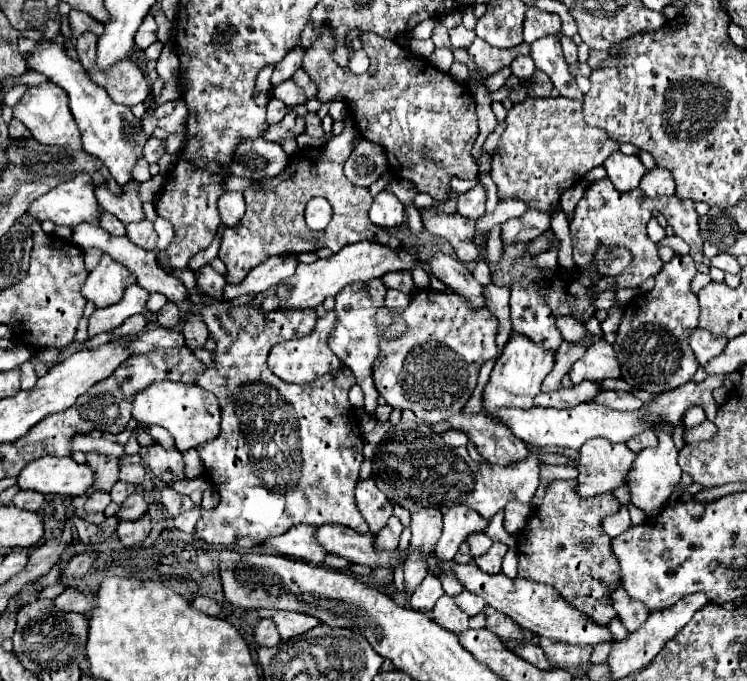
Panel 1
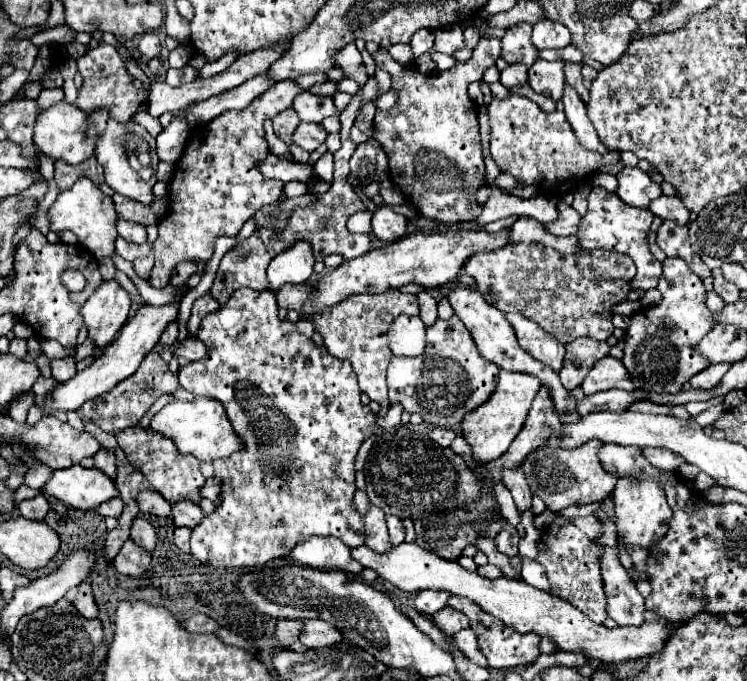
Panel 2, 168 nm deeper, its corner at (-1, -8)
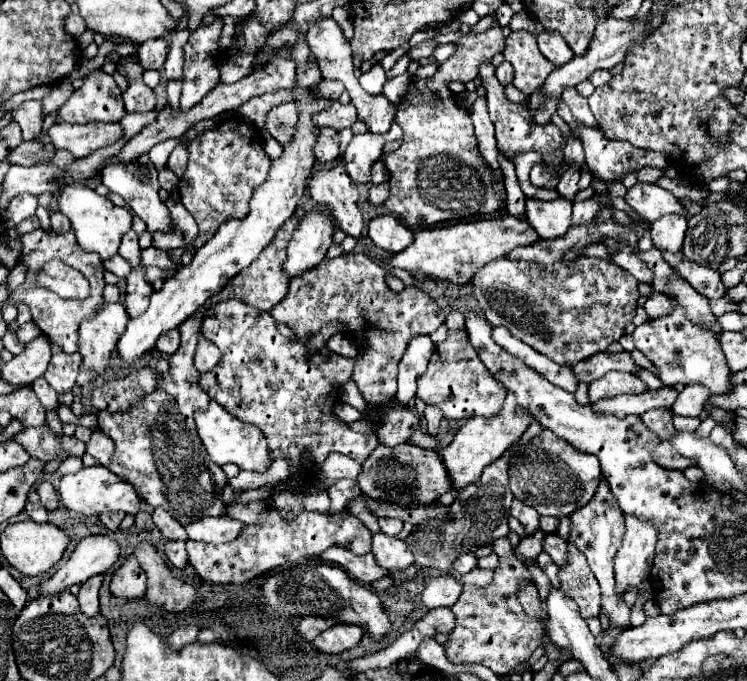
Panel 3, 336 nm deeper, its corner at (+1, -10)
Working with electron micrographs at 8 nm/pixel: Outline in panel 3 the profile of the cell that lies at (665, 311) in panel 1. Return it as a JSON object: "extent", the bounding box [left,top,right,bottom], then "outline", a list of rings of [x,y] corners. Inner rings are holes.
{"extent":[633,298,731,394],"outline":[[[671,298],[673,312],[655,320],[649,320],[641,326],[635,328],[633,342],[639,352],[647,360],[653,362],[653,366],[659,370],[659,380],[665,386],[675,386],[675,384],[705,384],[711,388],[713,394],[727,394],[731,390],[729,386],[729,368],[725,362],[725,356],[719,348],[717,336],[713,330],[695,324],[687,318],[687,310]]]}

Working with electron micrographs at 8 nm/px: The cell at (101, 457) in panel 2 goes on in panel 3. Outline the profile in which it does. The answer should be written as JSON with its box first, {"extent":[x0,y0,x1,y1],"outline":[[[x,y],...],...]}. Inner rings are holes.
{"extent":[87,430,115,466],"outline":[[[95,430],[91,440],[87,442],[87,452],[101,464],[101,466],[107,466],[111,462],[111,456],[115,452],[115,444],[109,436],[105,436],[103,432]]]}

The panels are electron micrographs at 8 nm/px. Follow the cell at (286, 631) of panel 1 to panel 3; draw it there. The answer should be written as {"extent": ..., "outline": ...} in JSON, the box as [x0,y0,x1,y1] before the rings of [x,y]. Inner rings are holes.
{"extent":[313,624,363,654],"outline":[[[335,624],[333,628],[327,628],[325,632],[321,632],[317,636],[313,640],[313,646],[325,654],[339,654],[339,652],[345,652],[345,650],[357,646],[361,636],[363,636],[363,630],[359,626]]]}

